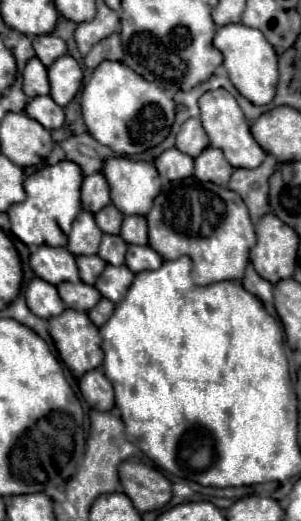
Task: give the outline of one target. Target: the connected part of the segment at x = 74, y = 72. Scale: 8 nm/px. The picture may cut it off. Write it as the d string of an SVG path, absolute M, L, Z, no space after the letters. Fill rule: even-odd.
M62 55L54 65L48 67L50 77L50 97L58 101L58 105L66 107L82 85L82 69L74 57Z

